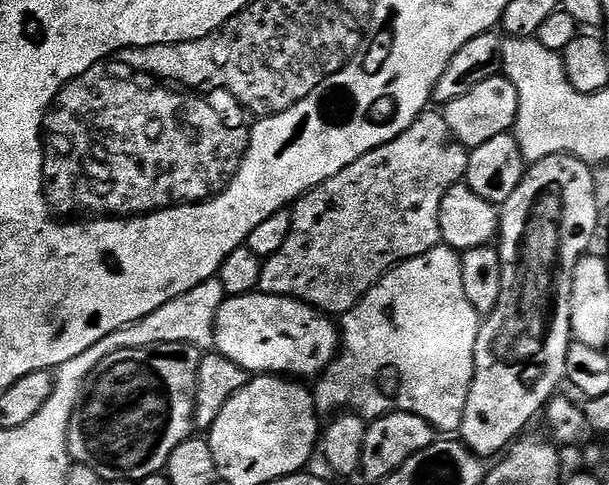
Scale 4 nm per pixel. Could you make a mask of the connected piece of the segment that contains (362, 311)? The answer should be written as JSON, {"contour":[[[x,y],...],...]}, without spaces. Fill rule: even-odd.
{"contour":[[[443,243],[435,245],[434,248],[422,255],[409,257],[407,261],[401,261],[399,265],[389,269],[380,278],[380,282],[351,311],[343,314],[342,352],[324,370],[314,385],[316,407],[321,414],[328,415],[333,411],[349,409],[352,413],[365,419],[375,419],[385,417],[387,413],[413,413],[426,419],[426,423],[430,423],[432,428],[441,434],[452,435],[459,430],[462,415],[466,411],[466,399],[470,395],[470,383],[474,379],[474,347],[478,343],[478,331],[482,324],[482,315],[478,311],[474,311],[474,307],[470,307],[470,299],[466,299],[466,291],[462,287],[462,263],[460,259],[461,254],[457,250],[451,249],[449,245]]]}

